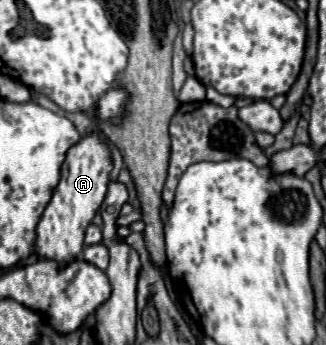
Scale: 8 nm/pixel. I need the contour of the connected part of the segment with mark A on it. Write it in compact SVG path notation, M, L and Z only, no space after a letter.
M96 134L84 136L76 146L72 146L66 154L62 166L62 180L54 190L52 200L48 202L38 226L36 226L36 254L42 260L54 260L60 268L66 268L74 262L84 250L84 232L92 218L96 216L110 182L110 150L104 140Z

